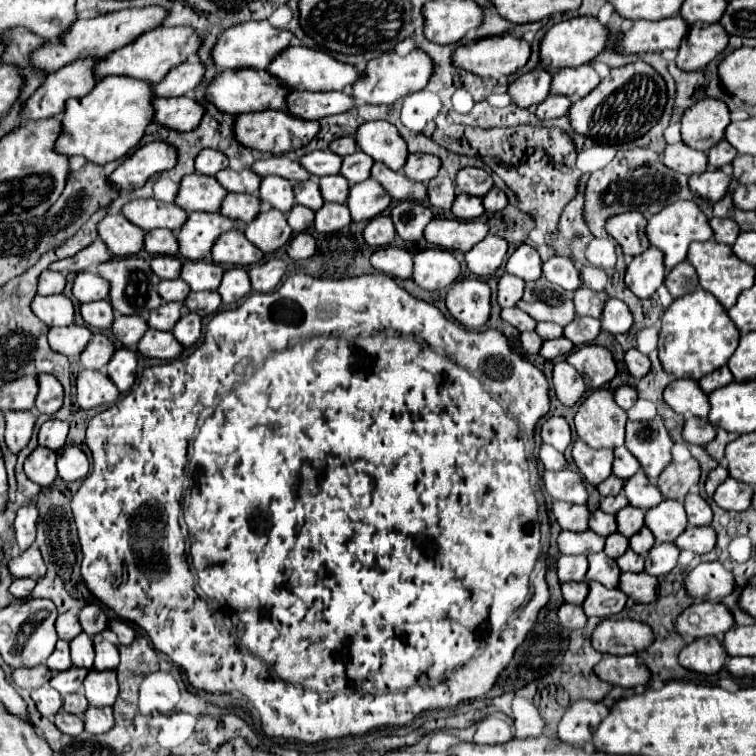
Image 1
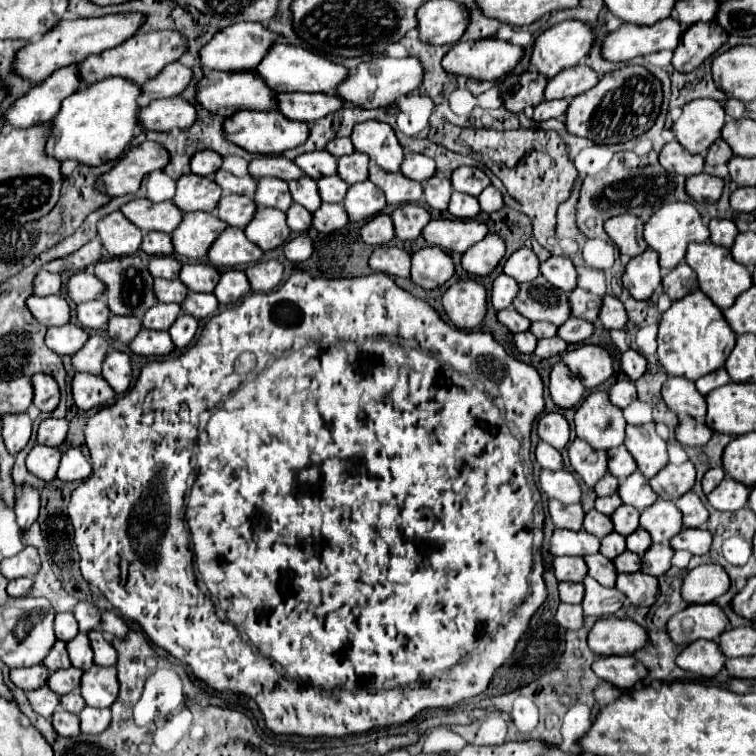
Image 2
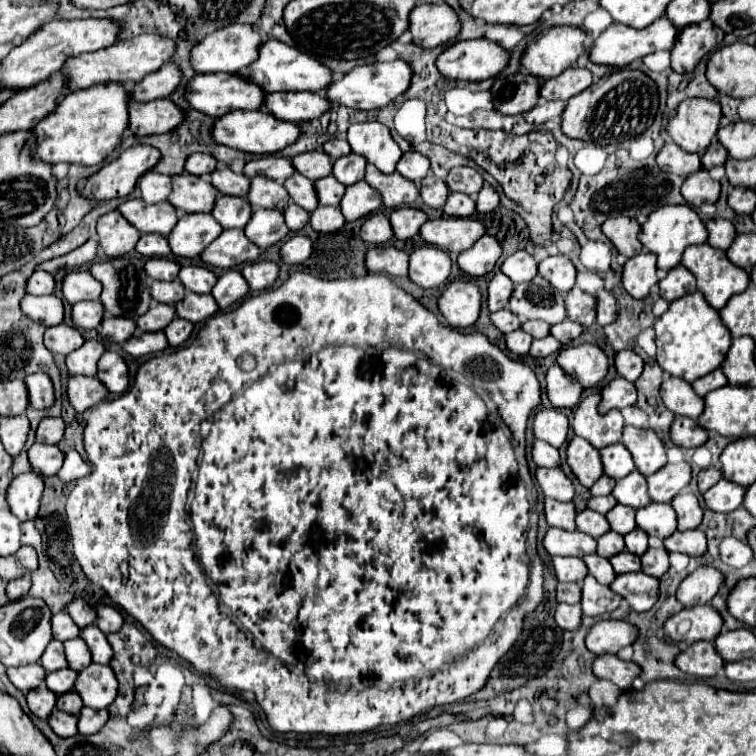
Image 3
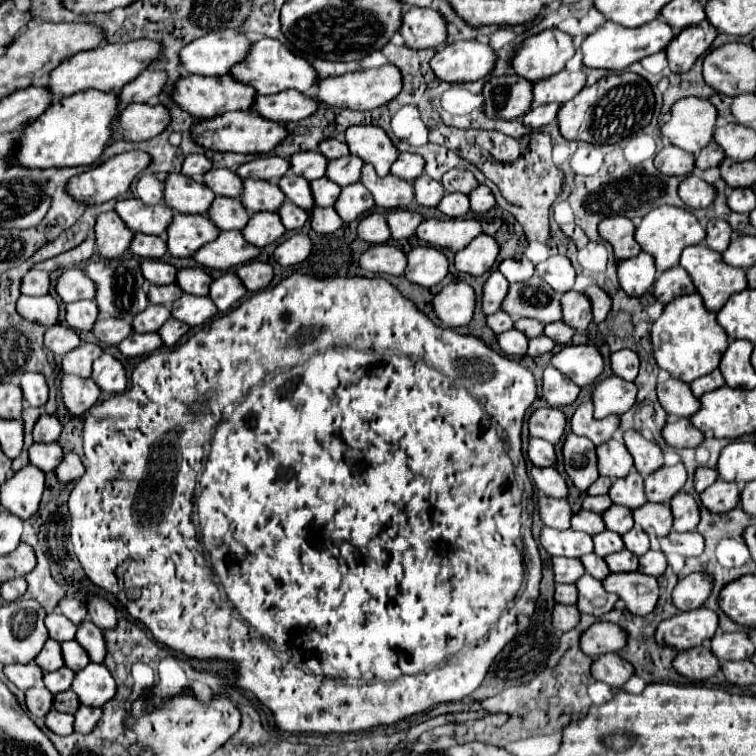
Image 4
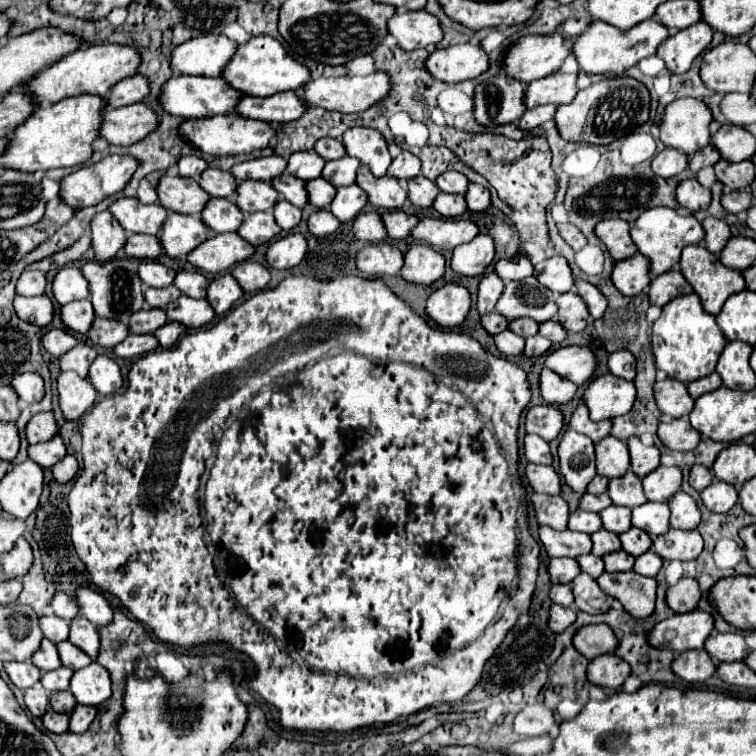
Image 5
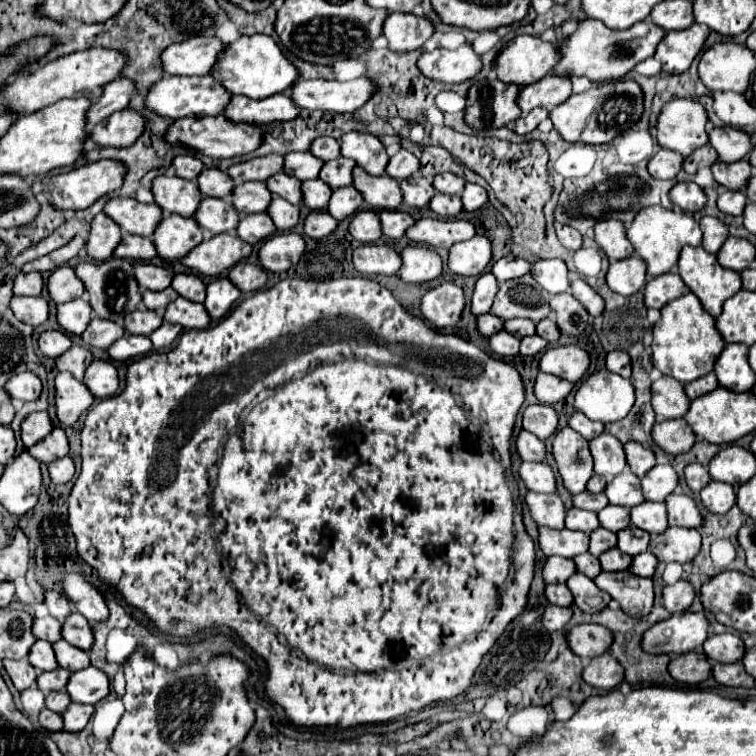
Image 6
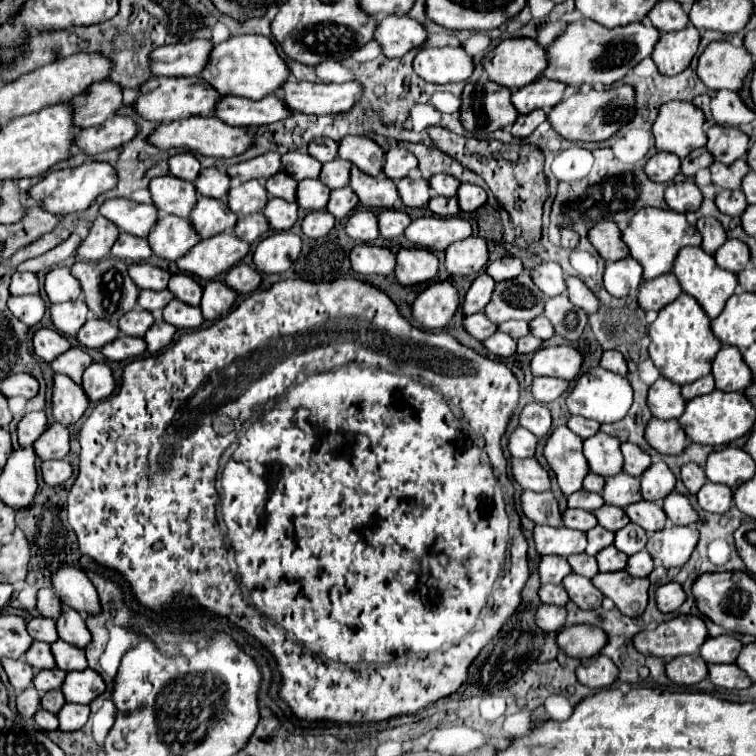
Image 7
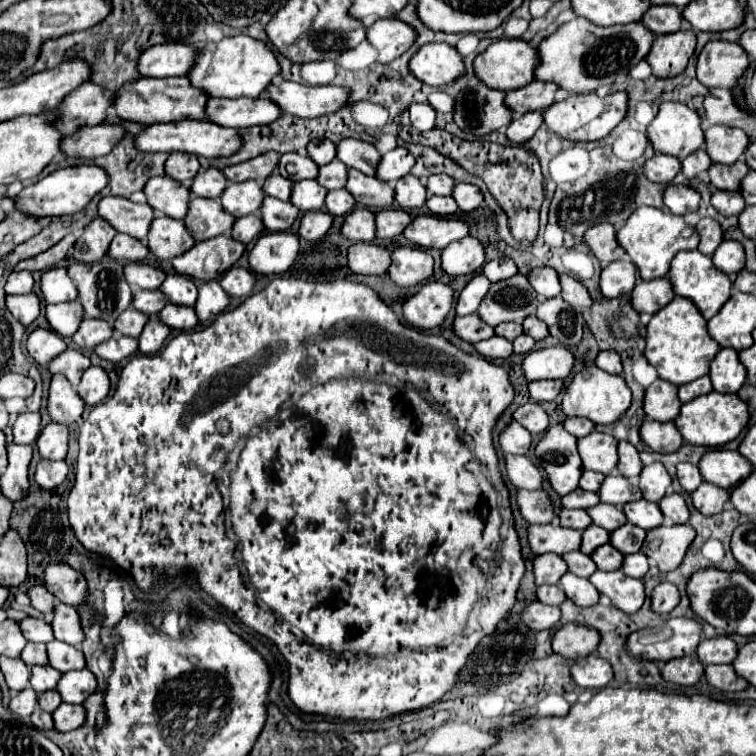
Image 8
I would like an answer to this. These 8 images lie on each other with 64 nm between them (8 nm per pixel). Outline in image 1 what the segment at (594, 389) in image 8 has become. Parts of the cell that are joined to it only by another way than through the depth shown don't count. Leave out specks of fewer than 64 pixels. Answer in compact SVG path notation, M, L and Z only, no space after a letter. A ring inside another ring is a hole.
M618 386L616 390L614 390L614 400L616 400L616 404L620 406L620 408L624 408L624 410L628 410L634 402L636 402L636 390L632 388L632 386Z

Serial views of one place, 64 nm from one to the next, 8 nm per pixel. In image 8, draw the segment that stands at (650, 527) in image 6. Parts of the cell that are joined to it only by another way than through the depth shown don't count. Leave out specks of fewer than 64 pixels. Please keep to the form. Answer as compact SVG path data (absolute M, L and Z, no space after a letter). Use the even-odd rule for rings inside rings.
M636 500L636 502L624 504L624 514L630 524L640 526L644 530L656 528L662 524L662 512L660 512L658 504L648 502L648 500Z

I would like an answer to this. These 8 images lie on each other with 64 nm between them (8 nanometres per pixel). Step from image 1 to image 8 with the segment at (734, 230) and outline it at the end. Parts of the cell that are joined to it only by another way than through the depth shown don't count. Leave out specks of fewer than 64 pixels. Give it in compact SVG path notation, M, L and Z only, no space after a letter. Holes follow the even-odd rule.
M702 218L698 224L696 224L696 232L700 234L700 244L698 244L698 250L704 252L706 256L712 256L714 250L718 248L718 244L724 240L722 238L722 228L716 220L712 218Z

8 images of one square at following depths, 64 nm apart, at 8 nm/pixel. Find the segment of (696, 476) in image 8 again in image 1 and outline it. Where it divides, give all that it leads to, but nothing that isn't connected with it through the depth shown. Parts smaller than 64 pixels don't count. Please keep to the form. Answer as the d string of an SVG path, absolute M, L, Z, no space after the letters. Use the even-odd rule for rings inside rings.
M716 466L710 474L708 474L708 478L706 478L706 494L708 496L712 496L714 494L714 490L724 482L728 478L728 472L726 472L726 468L722 468L722 466Z

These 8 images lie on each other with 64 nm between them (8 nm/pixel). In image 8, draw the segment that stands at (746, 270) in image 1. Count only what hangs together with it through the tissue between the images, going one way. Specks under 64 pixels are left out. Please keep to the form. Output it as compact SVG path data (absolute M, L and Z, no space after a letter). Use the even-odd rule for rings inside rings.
M698 250L678 252L678 256L674 256L674 260L672 260L672 268L670 268L668 278L672 282L674 294L692 300L706 320L710 320L714 314L718 314L722 304L730 298L730 290L732 290L730 278L726 274L718 272L714 268L712 260L708 256L704 256L702 252L698 252Z

